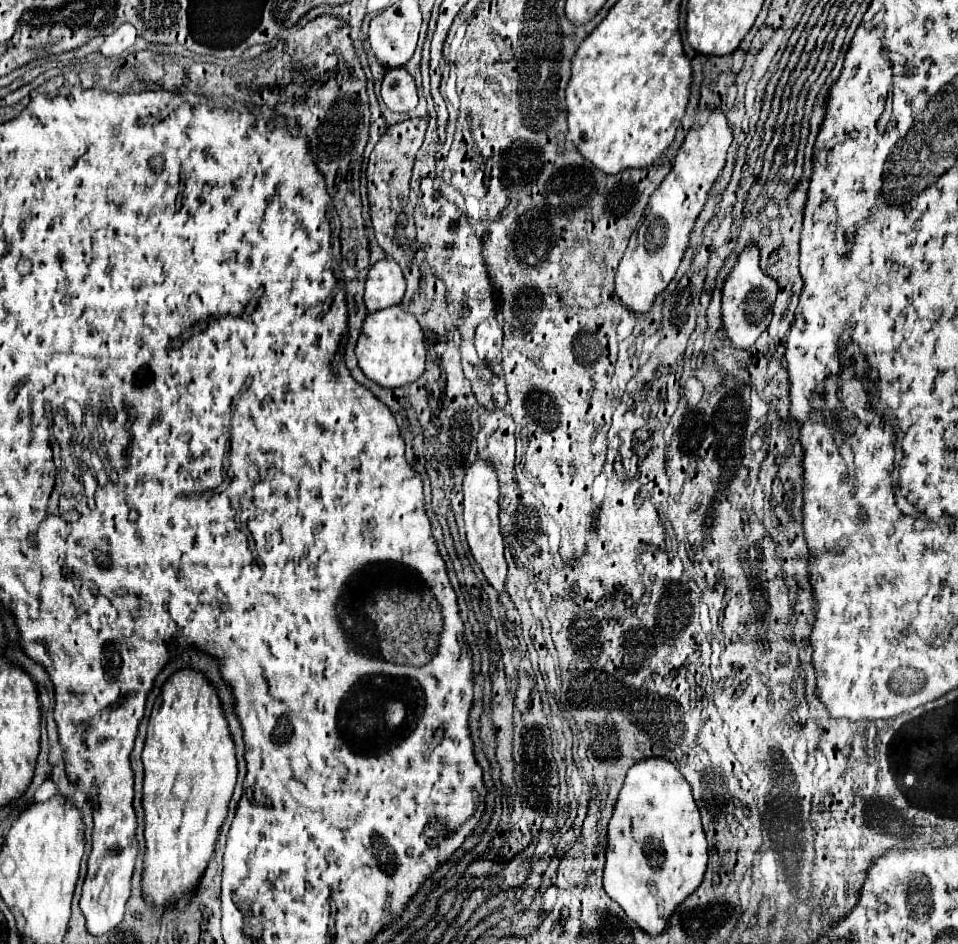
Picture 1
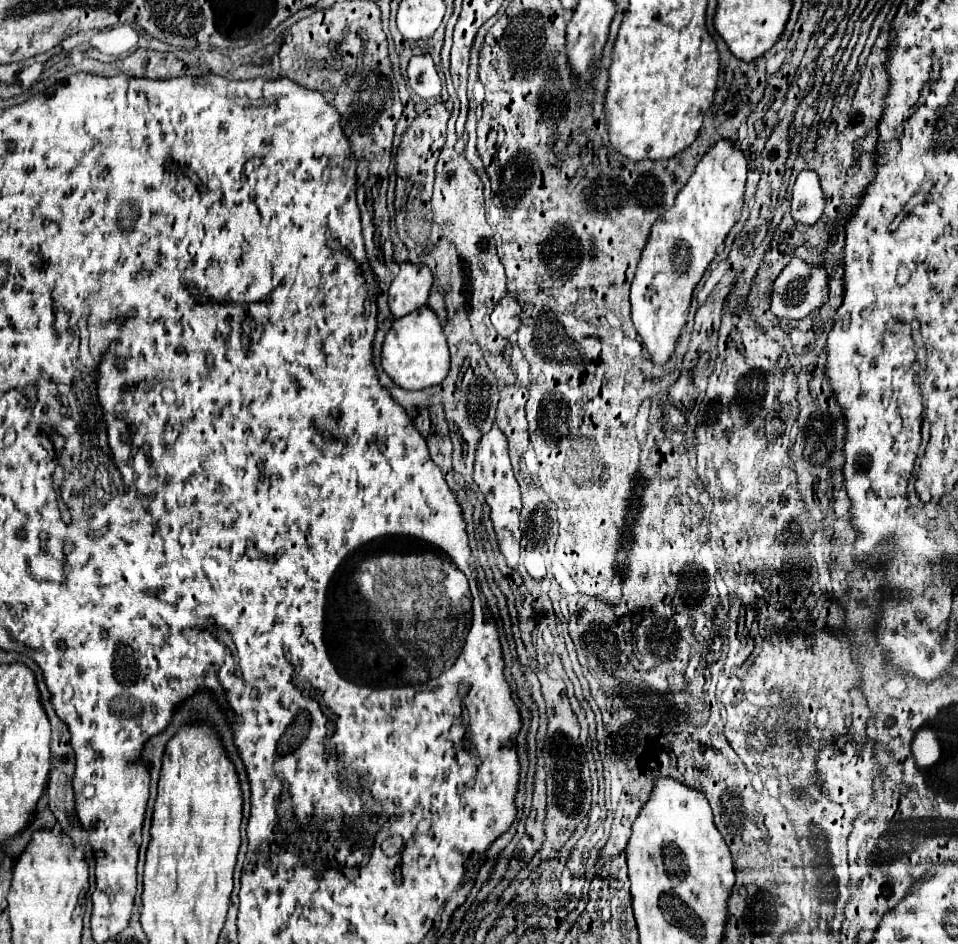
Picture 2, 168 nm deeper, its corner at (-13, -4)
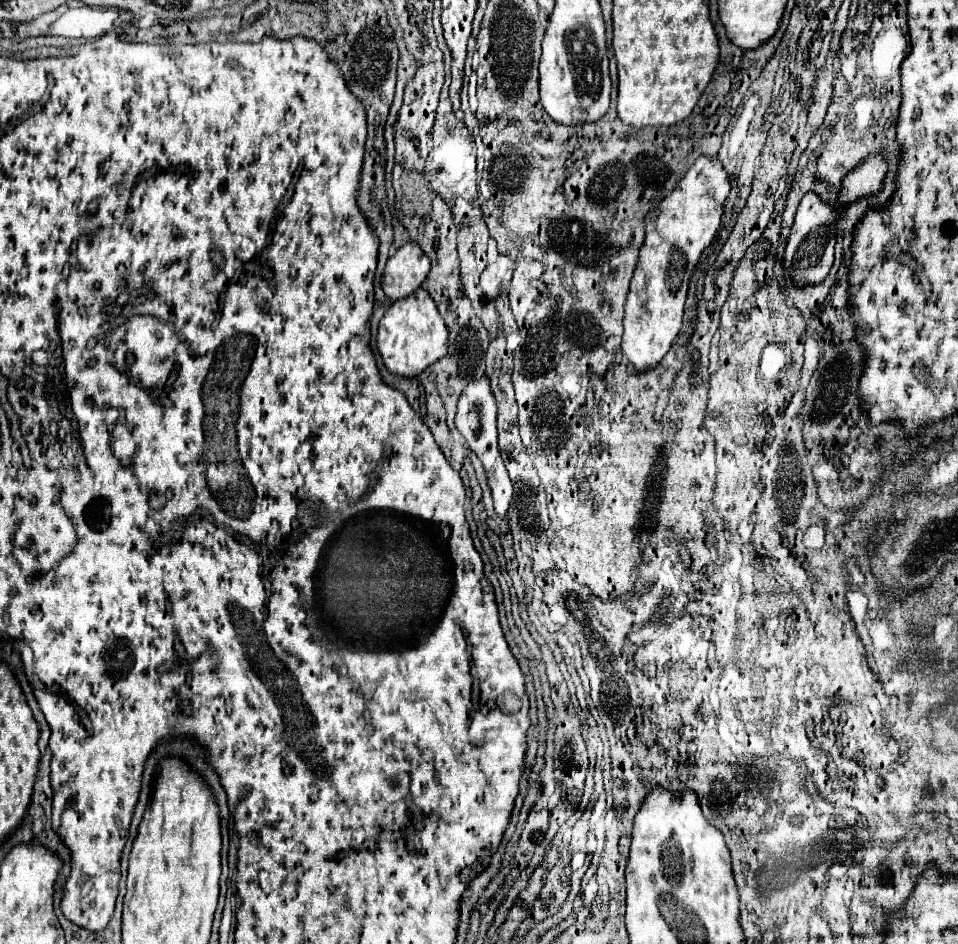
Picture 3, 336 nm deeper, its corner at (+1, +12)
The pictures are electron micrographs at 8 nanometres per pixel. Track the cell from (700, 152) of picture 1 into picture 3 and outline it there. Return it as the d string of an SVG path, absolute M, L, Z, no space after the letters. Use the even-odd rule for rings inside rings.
M701 156L681 180L681 188L665 196L659 210L645 216L645 244L639 252L639 264L625 304L625 334L621 342L623 354L637 374L655 368L679 334L691 272L717 234L729 188L729 176L721 162Z

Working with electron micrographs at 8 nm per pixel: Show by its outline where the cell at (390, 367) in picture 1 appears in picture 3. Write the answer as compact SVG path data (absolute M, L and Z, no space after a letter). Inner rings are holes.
M419 288L411 296L393 302L379 322L377 348L385 366L399 376L419 376L425 368L445 356L449 346L449 330L427 290Z

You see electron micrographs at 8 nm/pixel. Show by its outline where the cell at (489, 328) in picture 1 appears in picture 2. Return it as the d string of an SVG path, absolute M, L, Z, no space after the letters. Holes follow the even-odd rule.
M505 296L495 306L495 310L491 314L491 324L493 324L493 328L497 330L499 336L509 338L511 334L515 334L519 330L519 324L521 324L519 314L521 314L519 304L511 296Z

